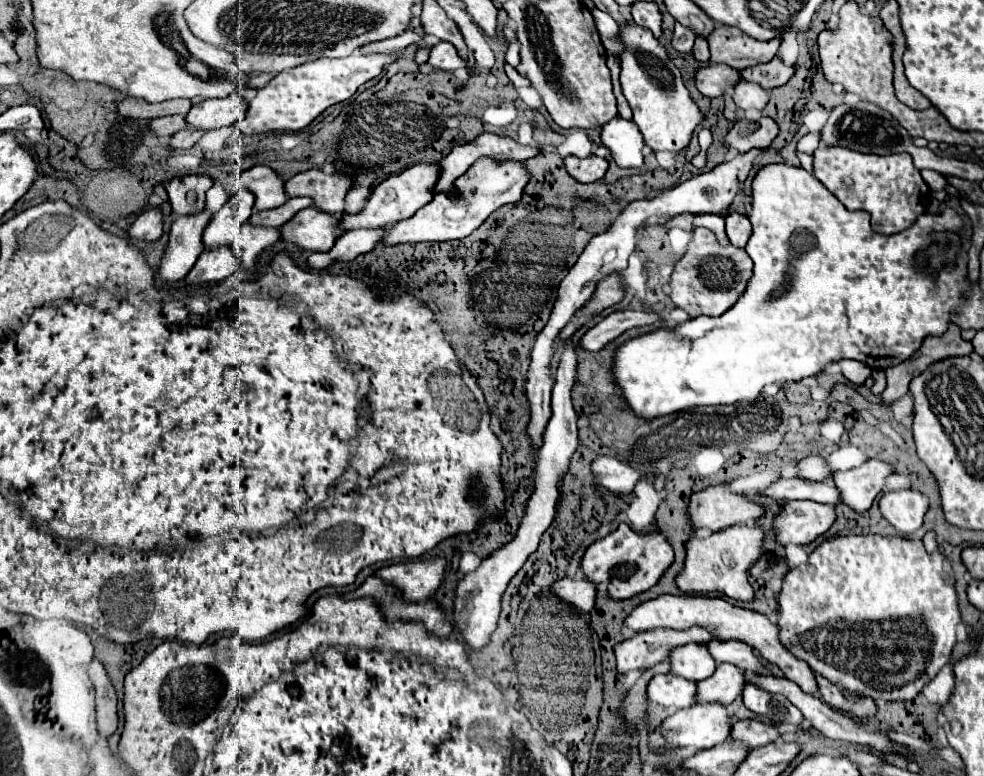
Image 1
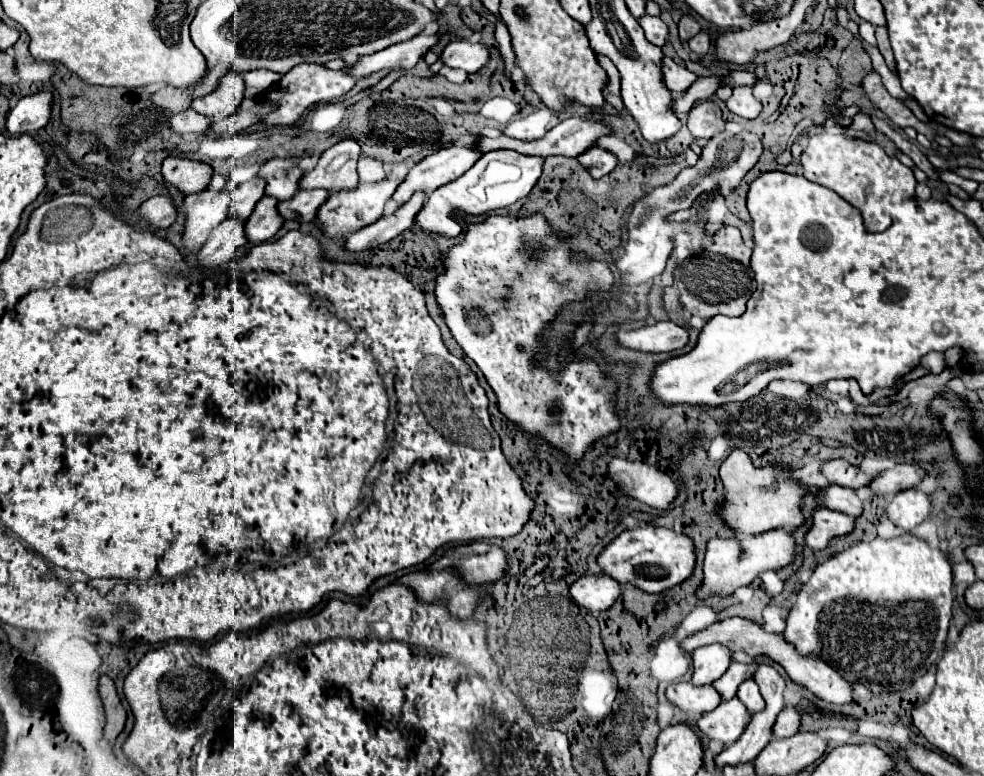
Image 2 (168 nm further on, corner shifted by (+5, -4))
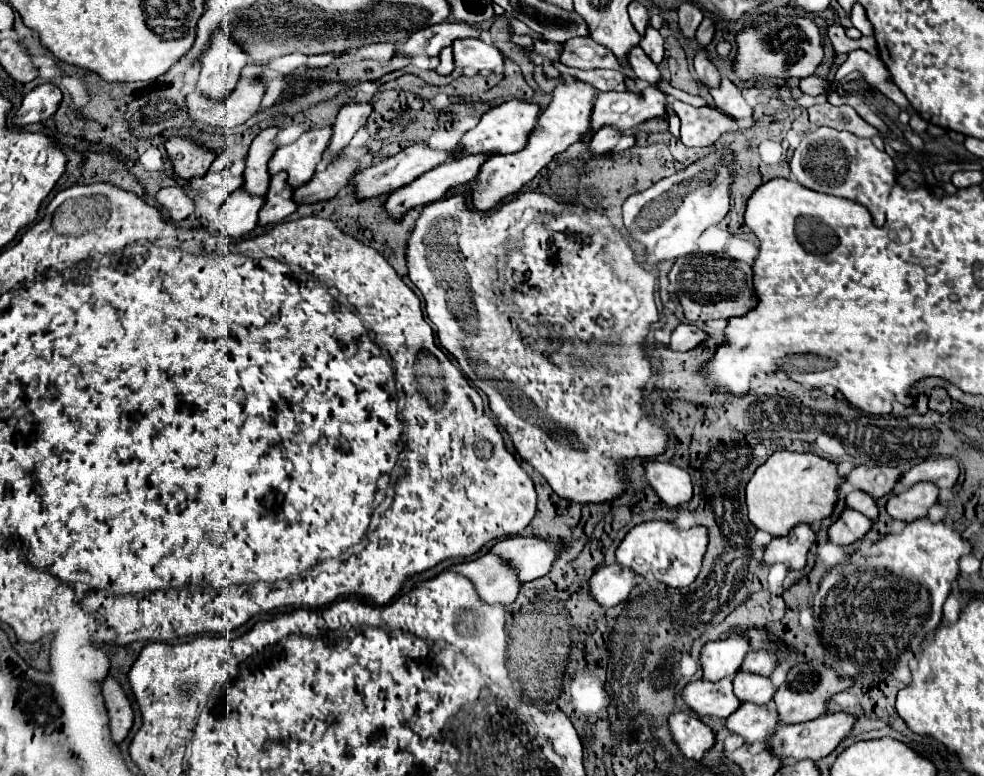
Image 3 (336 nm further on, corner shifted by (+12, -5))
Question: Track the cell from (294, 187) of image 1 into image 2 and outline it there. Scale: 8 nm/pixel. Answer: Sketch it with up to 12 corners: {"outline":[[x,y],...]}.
{"outline":[[344,138],[300,180],[302,190],[358,184],[360,146]]}

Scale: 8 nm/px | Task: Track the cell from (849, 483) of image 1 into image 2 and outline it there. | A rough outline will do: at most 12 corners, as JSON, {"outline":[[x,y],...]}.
{"outline":[[898,464],[878,474],[870,490],[890,498],[918,486],[926,472]]}

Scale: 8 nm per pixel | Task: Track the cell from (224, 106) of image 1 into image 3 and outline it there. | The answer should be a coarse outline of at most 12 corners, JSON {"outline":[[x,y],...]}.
{"outline":[[215,31],[197,91],[219,103],[247,65],[231,35]]}

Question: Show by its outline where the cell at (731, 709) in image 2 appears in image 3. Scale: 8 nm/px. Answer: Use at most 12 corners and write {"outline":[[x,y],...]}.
{"outline":[[741,703],[725,727],[751,741],[767,741],[777,713]]}

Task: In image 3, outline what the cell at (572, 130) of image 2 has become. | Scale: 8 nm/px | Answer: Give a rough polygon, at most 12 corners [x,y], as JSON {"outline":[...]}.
{"outline":[[657,85],[643,99],[627,91],[603,93],[595,101],[589,143],[611,125],[629,131],[651,117],[665,117],[669,95]]}

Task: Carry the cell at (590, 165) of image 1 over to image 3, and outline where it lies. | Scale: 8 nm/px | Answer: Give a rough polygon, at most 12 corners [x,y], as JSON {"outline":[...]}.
{"outline":[[601,127],[589,141],[591,155],[625,151],[635,145],[633,135],[619,135]]}

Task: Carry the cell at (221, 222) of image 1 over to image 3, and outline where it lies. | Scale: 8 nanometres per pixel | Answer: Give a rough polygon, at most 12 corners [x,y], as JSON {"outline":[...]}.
{"outline":[[277,127],[261,131],[247,153],[243,191],[265,195]]}

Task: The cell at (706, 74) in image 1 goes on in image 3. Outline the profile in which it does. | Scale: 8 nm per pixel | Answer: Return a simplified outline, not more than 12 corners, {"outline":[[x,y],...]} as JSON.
{"outline":[[641,47],[631,51],[635,75],[651,85],[661,81],[659,65]]}

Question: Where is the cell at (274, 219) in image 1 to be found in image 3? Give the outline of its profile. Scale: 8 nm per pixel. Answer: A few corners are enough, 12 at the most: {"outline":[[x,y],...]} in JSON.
{"outline":[[345,147],[339,161],[293,191],[297,205],[333,199],[349,185],[367,147]]}

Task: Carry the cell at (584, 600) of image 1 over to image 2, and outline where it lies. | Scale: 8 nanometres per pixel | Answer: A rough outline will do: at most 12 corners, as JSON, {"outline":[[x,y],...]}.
{"outline":[[586,574],[570,588],[590,612],[618,600],[620,582],[608,574]]}

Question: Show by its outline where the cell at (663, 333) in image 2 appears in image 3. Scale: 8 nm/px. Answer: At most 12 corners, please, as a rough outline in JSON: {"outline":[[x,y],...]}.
{"outline":[[677,325],[671,333],[671,351],[689,351],[707,335],[693,325]]}

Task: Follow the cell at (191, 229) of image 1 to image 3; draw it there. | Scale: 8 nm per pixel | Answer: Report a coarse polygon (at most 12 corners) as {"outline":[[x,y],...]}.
{"outline":[[229,169],[193,179],[191,189],[215,207],[243,185]]}

